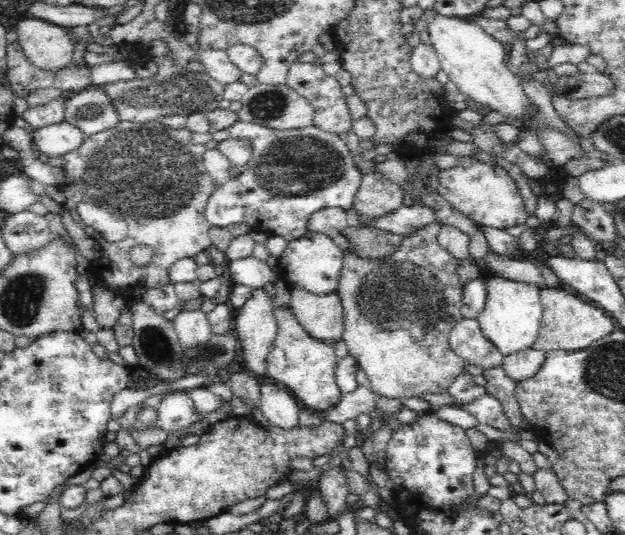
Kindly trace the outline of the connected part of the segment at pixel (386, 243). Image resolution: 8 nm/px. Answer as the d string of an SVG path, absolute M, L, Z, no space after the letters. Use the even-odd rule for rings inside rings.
M346 227L341 232L350 243L349 248L364 258L388 258L402 243L403 237L376 227Z

